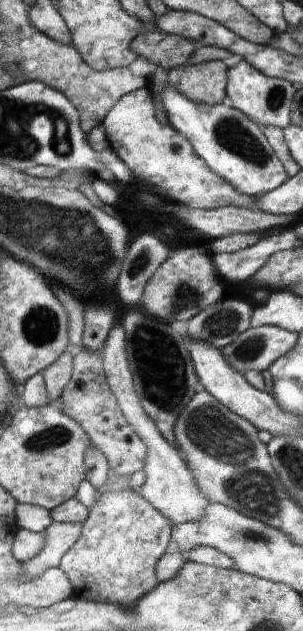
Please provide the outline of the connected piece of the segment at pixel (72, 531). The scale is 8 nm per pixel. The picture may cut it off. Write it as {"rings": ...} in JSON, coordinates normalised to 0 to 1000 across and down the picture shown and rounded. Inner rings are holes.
{"rings":[[[172,826],[145,845],[152,845],[149,867],[125,873],[119,883],[69,892],[79,899],[79,908],[73,908],[79,921],[119,918],[158,902],[191,900],[201,895],[205,881],[271,845],[271,832]]]}

